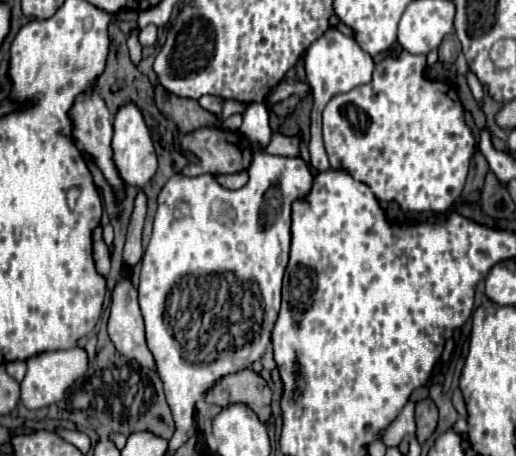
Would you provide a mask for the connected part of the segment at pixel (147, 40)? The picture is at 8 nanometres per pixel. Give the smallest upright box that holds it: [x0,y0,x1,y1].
[140,24,158,46]

